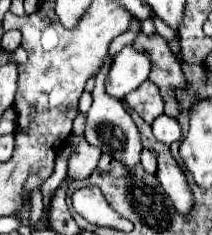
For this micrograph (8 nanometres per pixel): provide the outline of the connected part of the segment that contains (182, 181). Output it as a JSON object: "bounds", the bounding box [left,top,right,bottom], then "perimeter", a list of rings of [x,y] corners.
{"bounds":[120,99,194,213],"perimeter":[[[120,99],[120,101],[124,105],[124,109],[130,113],[130,117],[134,119],[134,123],[138,125],[138,131],[142,135],[142,145],[146,149],[150,149],[158,157],[156,177],[160,179],[162,189],[172,199],[174,207],[178,207],[178,211],[186,213],[194,205],[194,199],[190,195],[190,187],[186,183],[186,175],[182,173],[182,169],[178,167],[178,163],[174,161],[174,157],[170,155],[170,147],[164,145],[164,143],[160,143],[160,141],[156,141],[156,137],[152,135],[152,127],[148,123],[144,123],[140,119],[140,115],[124,103],[124,99]]]}

